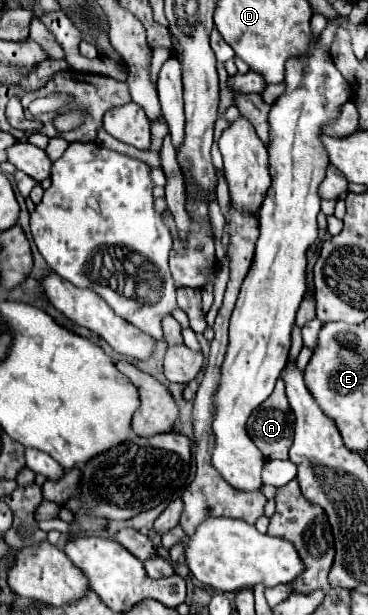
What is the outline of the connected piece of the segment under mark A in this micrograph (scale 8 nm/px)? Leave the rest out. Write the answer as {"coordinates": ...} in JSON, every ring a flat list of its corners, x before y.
{"coordinates":[[276,381,274,393,252,411,248,435,266,459,288,459,292,445,292,411,284,393,284,381]]}

